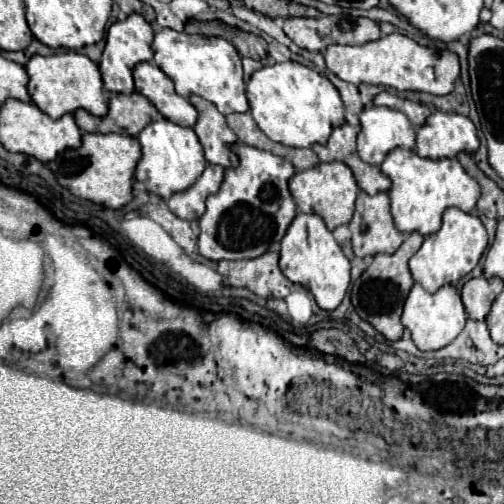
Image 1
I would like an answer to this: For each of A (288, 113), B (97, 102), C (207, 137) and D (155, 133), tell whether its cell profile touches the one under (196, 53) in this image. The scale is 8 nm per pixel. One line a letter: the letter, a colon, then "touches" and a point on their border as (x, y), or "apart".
A: touches (246, 97)
B: apart
C: touches (209, 101)
D: apart

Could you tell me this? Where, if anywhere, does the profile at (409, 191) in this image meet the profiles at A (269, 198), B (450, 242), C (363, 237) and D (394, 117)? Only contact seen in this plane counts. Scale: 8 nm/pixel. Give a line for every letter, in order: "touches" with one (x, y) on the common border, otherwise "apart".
A: apart
B: touches (442, 215)
C: touches (391, 215)
D: touches (393, 149)

